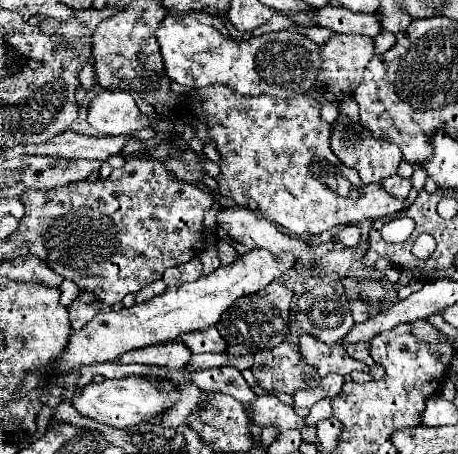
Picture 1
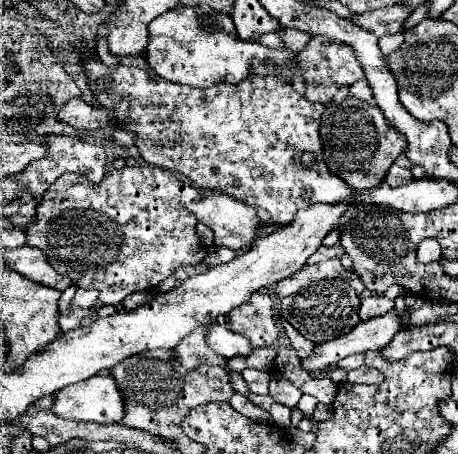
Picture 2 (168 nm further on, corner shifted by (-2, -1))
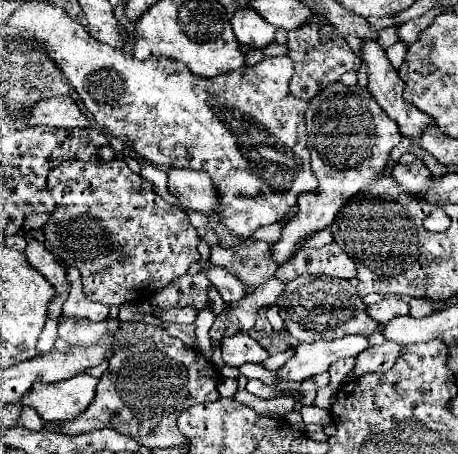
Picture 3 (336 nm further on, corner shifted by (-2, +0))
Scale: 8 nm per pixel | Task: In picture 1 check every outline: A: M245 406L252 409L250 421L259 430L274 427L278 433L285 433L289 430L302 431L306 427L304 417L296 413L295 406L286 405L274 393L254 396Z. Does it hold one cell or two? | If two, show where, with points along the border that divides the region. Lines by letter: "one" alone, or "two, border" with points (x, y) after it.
A: one

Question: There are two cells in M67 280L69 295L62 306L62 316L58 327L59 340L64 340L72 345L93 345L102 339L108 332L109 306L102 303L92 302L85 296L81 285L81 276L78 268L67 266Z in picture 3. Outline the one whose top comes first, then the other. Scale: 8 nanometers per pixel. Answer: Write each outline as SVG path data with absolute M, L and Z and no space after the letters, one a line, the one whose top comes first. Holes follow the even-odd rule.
M67 266L66 268L69 295L62 306L61 319L83 319L95 322L107 320L109 306L90 301L88 296L85 296L78 268L75 266Z
M61 319L59 325L59 340L68 342L69 346L93 345L108 332L107 320Z

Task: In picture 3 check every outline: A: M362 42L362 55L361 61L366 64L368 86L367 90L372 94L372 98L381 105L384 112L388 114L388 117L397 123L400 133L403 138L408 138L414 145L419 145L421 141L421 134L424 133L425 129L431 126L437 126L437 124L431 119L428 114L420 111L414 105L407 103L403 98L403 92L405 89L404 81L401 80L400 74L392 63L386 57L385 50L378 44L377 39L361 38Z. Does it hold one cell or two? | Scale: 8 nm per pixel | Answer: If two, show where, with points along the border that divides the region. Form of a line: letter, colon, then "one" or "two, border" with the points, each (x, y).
A: one

